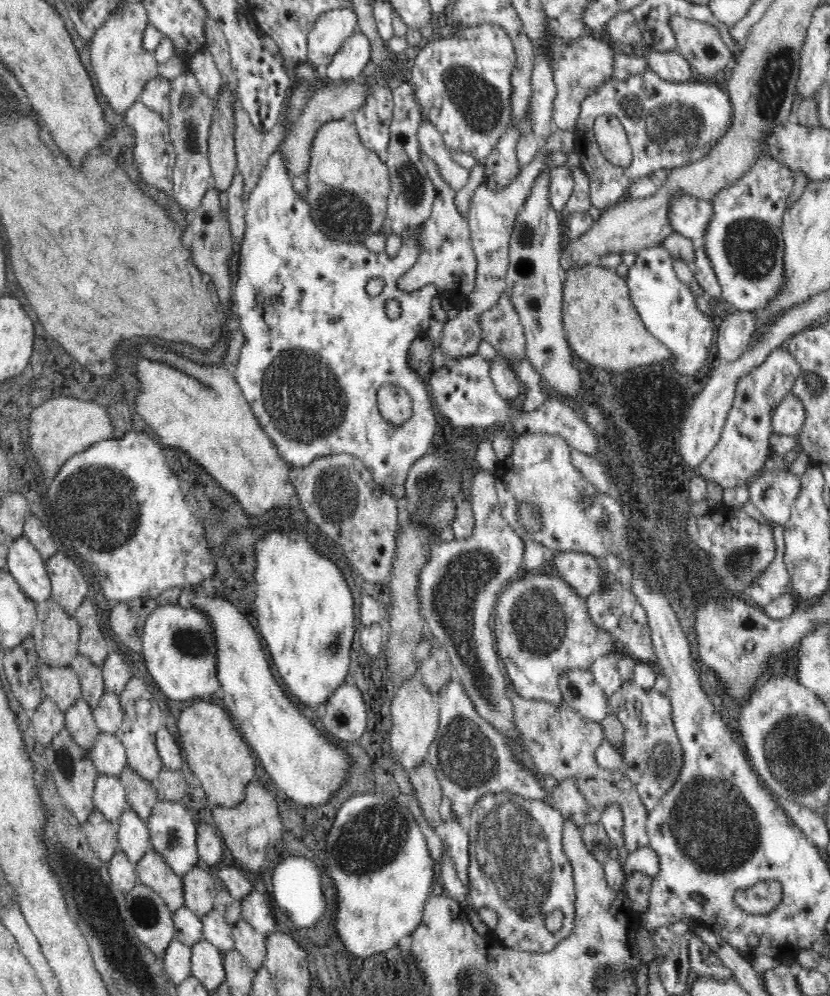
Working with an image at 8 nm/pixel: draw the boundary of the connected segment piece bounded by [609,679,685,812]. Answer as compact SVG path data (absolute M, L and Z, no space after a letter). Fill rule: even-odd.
M623 679L619 690L609 699L609 705L612 707L612 715L618 717L625 731L623 771L633 782L646 810L650 812L673 787L685 762L685 754L674 725L673 706L668 694L654 688L646 690L634 681Z

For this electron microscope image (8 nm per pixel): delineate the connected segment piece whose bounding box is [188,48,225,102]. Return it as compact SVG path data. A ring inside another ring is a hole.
M208 48L200 49L194 54L189 60L188 70L194 74L200 89L213 102L215 96L220 92L221 86L224 85L225 79Z

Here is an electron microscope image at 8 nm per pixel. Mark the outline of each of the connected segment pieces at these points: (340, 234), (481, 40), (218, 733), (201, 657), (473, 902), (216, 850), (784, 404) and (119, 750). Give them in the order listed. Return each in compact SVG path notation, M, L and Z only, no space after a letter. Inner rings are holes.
M334 120L319 128L305 174L308 189L302 197L312 205L313 220L322 233L328 233L340 243L364 245L367 236L380 232L387 217L391 189L389 168L373 150L360 142L352 120Z
M498 24L462 27L452 38L433 37L423 42L409 72L409 80L426 124L440 131L448 149L461 150L480 162L488 158L498 138L510 130L510 74L514 66L513 41Z
M196 702L178 716L176 723L178 724L178 735L180 735L178 738L180 748L182 746L182 752L186 753L186 760L190 770L193 771L193 775L202 783L208 802L230 808L242 801L244 789L254 780L255 757L252 756L252 751L247 743L242 740L243 736L238 733L230 714L220 706L214 706L208 702Z
M160 605L143 624L144 662L158 688L172 700L208 698L220 693L215 676L215 650L207 618L194 607Z
M502 793L498 795L486 795L478 800L469 812L468 818L465 819L470 841L470 870L468 870L470 896L468 896L467 902L470 902L470 906L474 910L478 911L480 908L489 908L496 912L496 915L498 915L498 924L496 924L495 930L490 932L490 936L496 936L501 944L515 951L530 951L531 953L537 954L549 953L561 940L570 936L572 932L574 926L575 886L570 860L567 860L562 848L563 818L564 816L560 810L554 808L552 805L546 804L545 801L525 799L518 795L506 795L506 793Z
M206 822L197 825L197 854L199 862L197 866L204 869L216 869L222 861L224 842L218 832Z
M790 394L773 410L773 432L779 435L796 436L802 432L806 411L802 401Z
M100 733L88 751L99 775L117 779L127 766L125 748L115 734Z

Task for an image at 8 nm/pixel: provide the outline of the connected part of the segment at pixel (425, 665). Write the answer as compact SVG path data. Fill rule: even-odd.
M436 645L431 655L422 660L419 679L423 681L430 693L439 692L441 686L447 685L453 676L449 655Z

